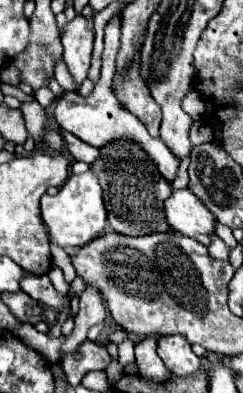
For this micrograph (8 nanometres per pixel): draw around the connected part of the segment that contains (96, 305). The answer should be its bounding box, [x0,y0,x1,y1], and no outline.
[62,287,106,353]

